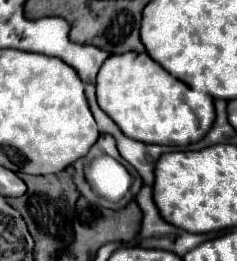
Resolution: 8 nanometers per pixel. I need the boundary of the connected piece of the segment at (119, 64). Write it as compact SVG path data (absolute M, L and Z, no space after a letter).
M147 53L111 55L95 83L99 107L119 123L119 129L135 141L153 145L189 145L205 137L215 121L213 99L205 93L189 89L179 79L171 77Z

